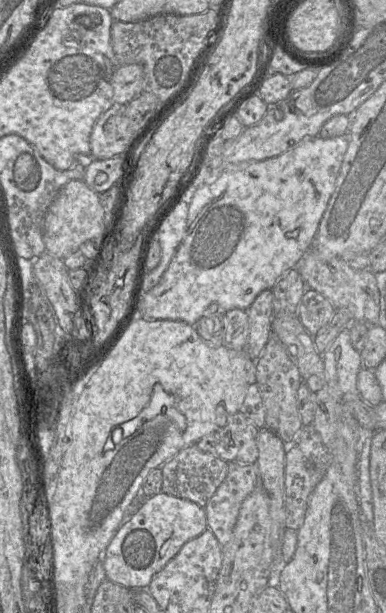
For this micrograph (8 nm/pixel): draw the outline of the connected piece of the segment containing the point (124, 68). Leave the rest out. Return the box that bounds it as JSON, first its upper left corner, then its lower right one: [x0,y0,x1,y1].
[111,64,144,105]

